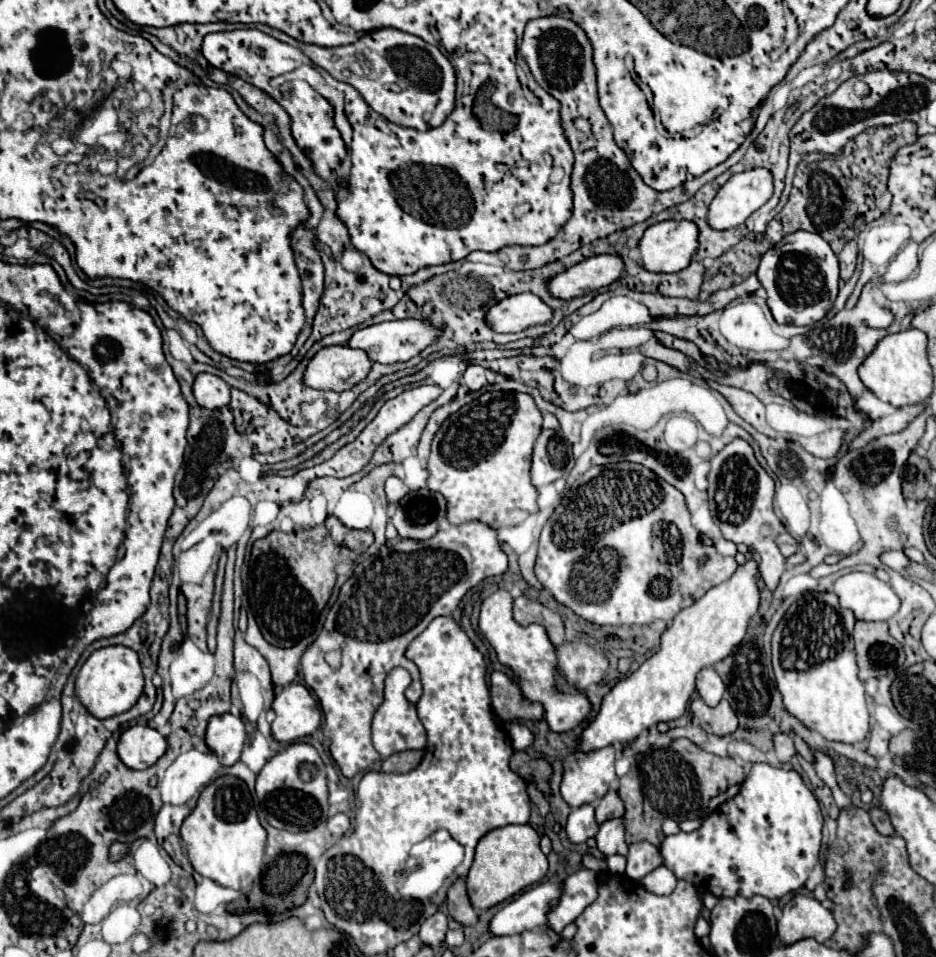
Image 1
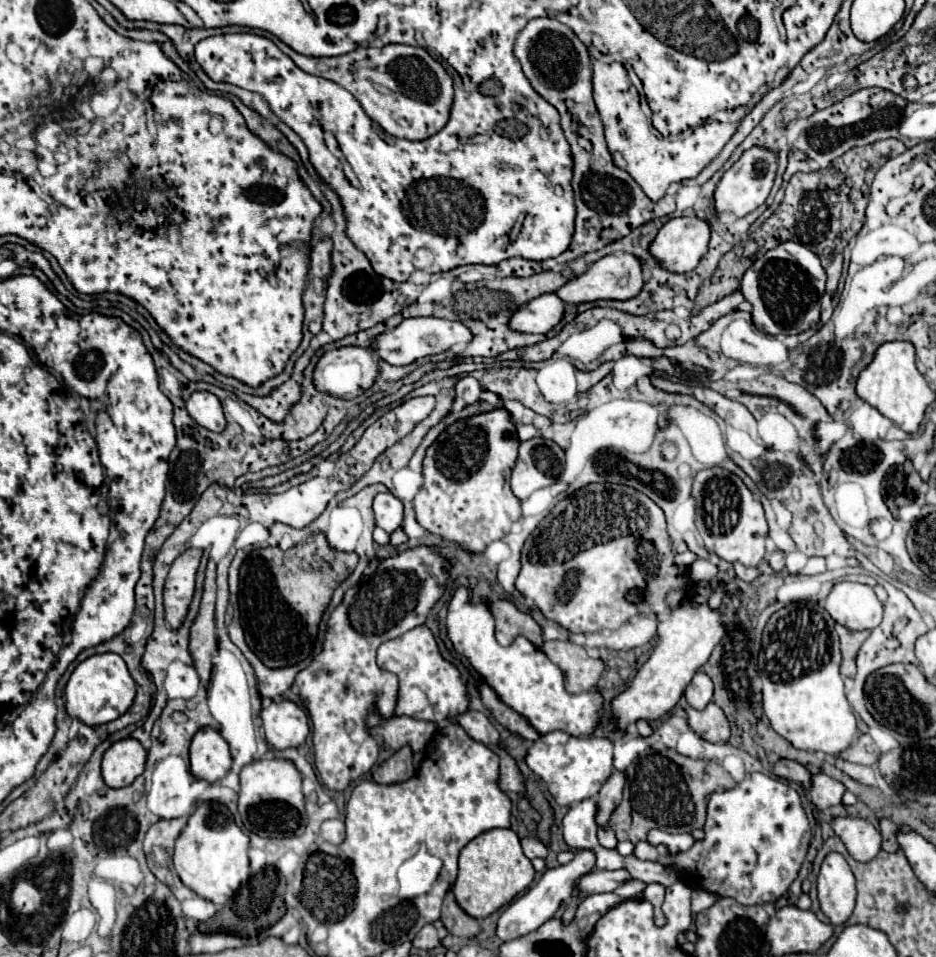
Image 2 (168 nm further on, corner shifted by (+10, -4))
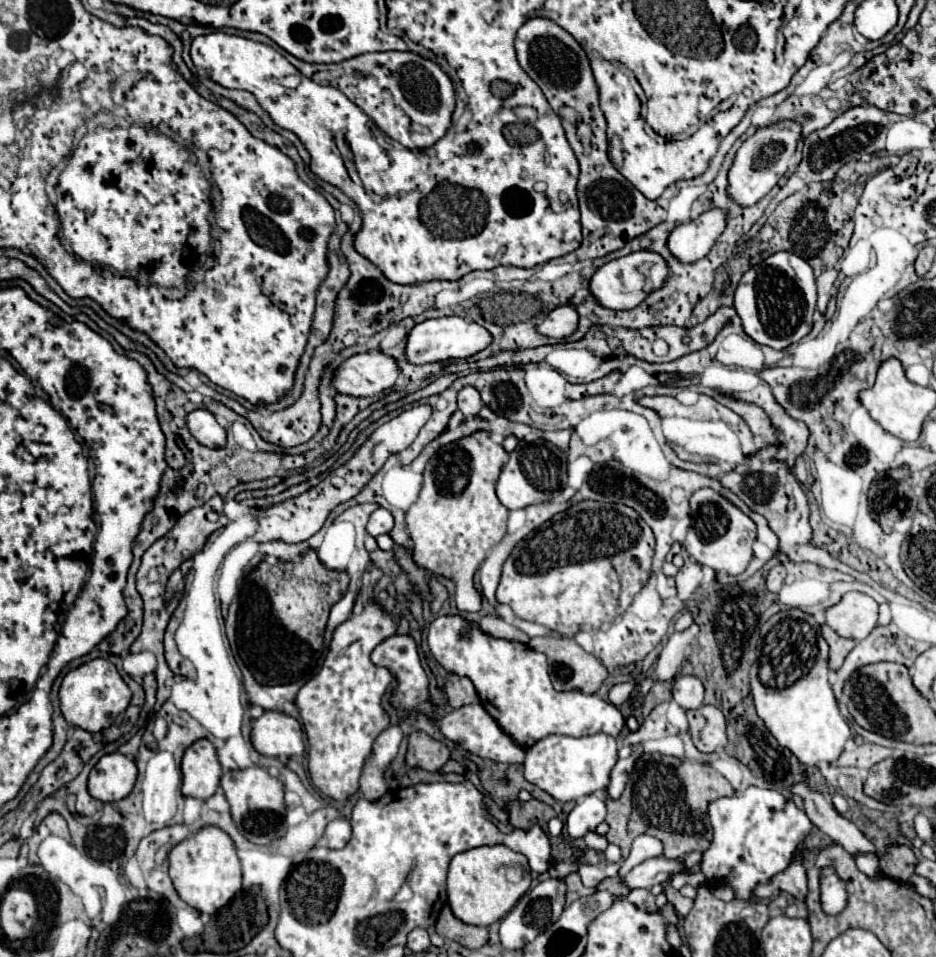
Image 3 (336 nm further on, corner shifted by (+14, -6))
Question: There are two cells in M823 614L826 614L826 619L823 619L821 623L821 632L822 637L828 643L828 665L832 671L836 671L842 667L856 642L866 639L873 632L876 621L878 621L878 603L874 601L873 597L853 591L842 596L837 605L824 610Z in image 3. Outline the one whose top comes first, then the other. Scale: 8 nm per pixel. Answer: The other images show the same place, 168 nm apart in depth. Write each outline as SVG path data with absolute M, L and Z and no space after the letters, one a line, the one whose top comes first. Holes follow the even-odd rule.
M853 591L842 596L841 601L837 605L824 610L823 614L826 614L826 619L823 619L823 623L828 624L840 637L859 642L870 636L870 633L876 627L876 621L878 621L878 603L874 601L873 597Z
M821 623L821 632L822 637L828 643L829 656L828 656L828 665L832 671L840 669L844 660L850 653L851 649L856 645L856 642L853 639L846 639L845 637L840 637L834 629L830 628L828 624Z

